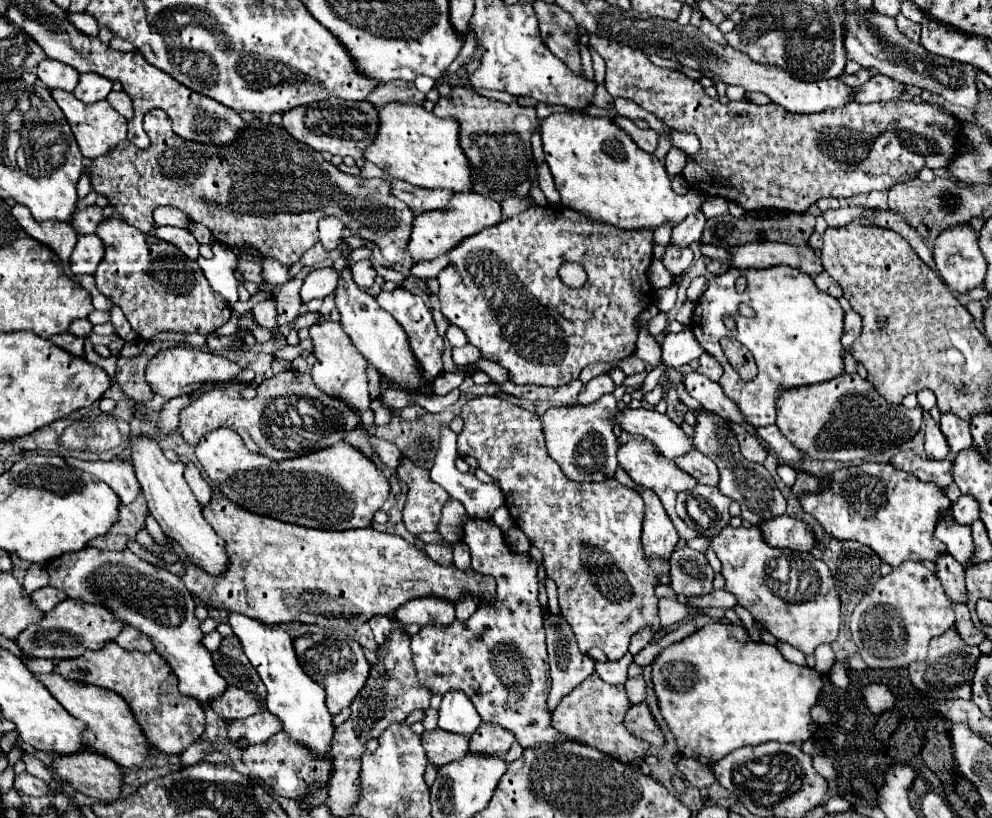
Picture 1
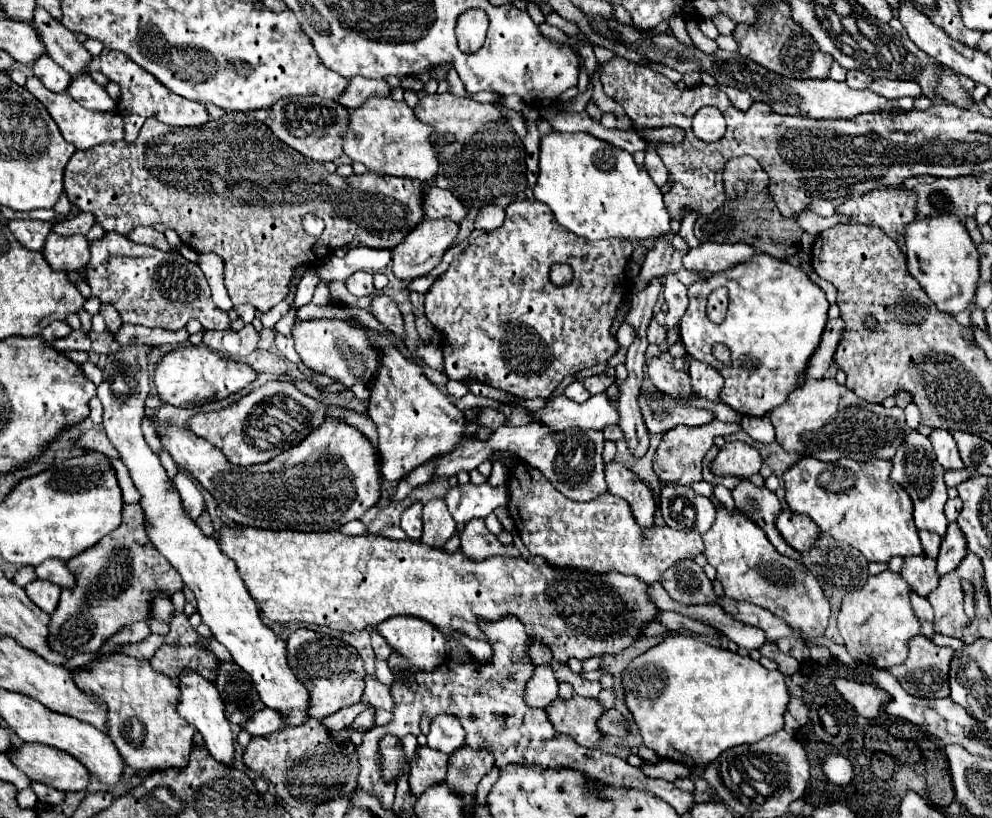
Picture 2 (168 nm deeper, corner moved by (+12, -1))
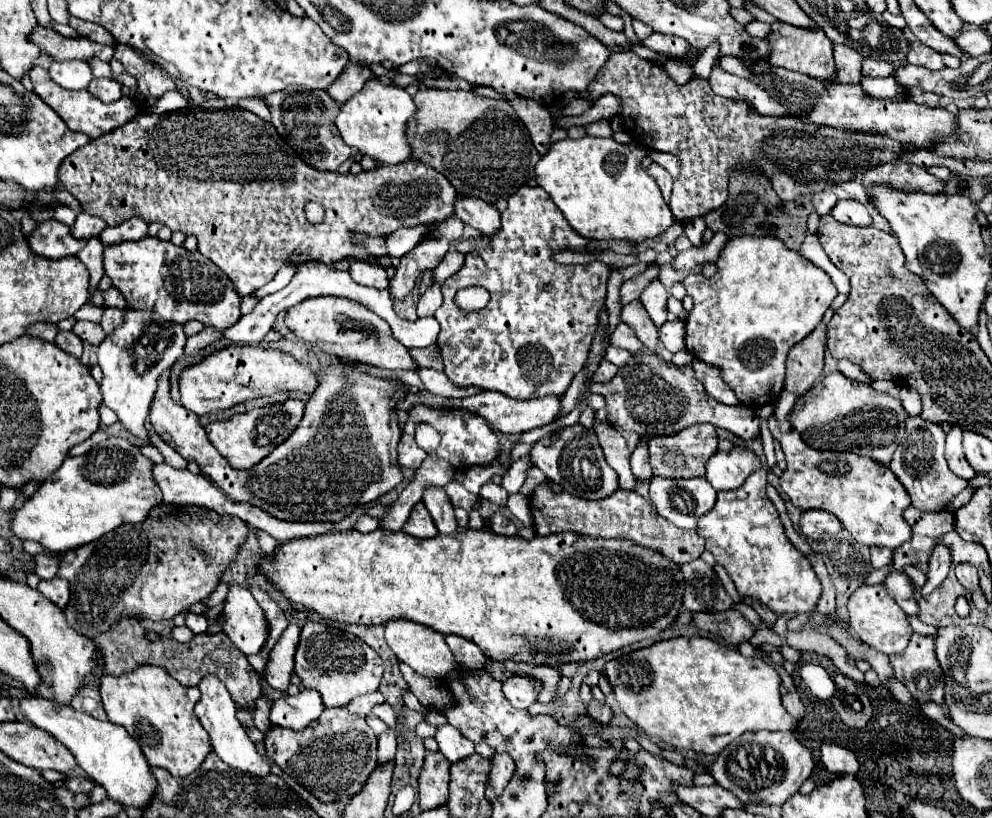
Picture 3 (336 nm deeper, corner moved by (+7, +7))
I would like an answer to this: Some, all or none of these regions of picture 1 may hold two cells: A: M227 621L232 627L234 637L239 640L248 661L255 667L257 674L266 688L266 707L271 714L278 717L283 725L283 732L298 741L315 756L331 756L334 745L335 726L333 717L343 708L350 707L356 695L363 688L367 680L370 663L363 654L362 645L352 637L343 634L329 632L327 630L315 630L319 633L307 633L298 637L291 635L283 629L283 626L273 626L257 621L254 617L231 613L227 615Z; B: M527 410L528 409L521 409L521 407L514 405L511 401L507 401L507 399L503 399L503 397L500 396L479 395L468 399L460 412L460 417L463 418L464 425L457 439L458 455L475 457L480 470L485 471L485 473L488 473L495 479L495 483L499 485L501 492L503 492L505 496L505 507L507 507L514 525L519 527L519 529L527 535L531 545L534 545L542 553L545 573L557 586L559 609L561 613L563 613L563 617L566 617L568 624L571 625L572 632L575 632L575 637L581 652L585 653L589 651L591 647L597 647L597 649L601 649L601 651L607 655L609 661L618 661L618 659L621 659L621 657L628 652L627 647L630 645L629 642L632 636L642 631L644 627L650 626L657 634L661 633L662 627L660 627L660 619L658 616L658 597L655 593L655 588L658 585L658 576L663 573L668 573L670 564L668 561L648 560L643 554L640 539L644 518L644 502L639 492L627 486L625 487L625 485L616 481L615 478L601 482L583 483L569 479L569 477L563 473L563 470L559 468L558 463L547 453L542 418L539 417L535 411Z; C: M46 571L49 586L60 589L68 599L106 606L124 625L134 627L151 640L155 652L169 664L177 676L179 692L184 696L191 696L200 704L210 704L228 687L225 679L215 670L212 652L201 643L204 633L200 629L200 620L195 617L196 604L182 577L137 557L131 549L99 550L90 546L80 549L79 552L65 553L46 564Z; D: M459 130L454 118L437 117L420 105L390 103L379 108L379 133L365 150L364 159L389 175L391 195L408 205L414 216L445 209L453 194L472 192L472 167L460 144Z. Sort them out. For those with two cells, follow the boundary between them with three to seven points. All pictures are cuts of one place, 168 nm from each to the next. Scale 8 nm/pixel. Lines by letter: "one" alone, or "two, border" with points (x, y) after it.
A: two, border (294, 637), (293, 647), (298, 664), (322, 687), (325, 693), (325, 706), (334, 715)
B: one
C: one
D: two, border (391, 178), (404, 180), (423, 188), (447, 188), (453, 193)

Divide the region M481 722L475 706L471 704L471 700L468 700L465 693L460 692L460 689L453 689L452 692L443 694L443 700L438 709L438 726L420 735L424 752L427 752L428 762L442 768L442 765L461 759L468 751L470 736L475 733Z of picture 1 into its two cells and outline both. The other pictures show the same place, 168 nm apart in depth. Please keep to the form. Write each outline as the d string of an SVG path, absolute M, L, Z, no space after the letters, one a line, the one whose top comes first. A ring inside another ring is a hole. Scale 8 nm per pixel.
M460 689L443 694L443 700L438 709L438 726L444 732L471 736L482 722L479 713L471 700Z
M439 726L436 729L424 731L420 736L424 752L427 752L428 762L438 768L461 759L467 753L471 742L470 736L444 732Z

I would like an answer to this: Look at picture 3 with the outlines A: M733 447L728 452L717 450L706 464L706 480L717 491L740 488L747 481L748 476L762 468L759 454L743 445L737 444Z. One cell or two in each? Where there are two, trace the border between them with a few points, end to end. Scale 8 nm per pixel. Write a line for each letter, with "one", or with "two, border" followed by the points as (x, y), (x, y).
A: one

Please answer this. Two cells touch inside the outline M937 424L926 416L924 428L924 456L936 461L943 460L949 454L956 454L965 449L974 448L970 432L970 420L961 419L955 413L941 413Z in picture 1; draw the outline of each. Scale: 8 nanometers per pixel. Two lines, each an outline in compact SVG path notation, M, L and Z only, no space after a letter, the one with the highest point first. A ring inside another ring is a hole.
M941 413L940 428L947 439L951 454L974 448L970 432L970 420L961 419L955 413Z
M926 416L923 422L924 428L924 456L936 461L943 460L951 454L947 439L943 436L940 425L933 418Z

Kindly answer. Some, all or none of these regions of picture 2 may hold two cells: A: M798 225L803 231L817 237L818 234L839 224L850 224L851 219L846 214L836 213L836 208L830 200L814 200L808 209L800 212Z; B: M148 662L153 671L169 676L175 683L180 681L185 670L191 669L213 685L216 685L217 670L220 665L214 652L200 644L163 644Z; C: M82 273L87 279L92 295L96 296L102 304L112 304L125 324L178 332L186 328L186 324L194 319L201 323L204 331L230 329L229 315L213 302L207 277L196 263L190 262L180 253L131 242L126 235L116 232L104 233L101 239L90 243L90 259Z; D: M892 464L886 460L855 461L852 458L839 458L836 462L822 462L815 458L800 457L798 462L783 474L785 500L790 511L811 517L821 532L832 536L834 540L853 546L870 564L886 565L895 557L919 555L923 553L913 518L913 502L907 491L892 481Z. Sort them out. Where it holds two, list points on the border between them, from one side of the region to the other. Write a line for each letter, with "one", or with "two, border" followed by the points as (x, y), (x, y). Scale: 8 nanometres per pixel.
A: two, border (807, 209), (821, 216), (835, 213)
B: one
C: one
D: one

